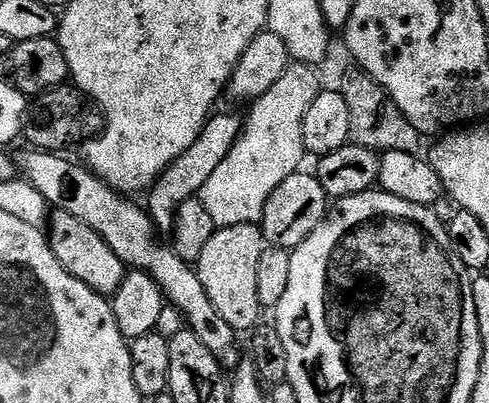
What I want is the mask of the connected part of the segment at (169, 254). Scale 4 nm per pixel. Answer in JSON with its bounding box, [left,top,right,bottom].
[16,150,240,370]

